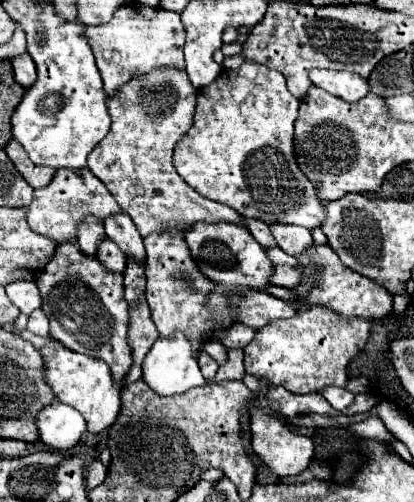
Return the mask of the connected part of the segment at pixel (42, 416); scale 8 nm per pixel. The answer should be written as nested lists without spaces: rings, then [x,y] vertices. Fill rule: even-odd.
[[[57,400],[37,412],[35,426],[39,430],[39,440],[57,452],[77,446],[87,430],[83,416]]]

